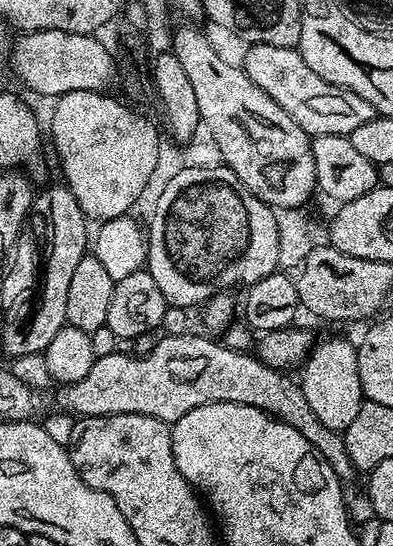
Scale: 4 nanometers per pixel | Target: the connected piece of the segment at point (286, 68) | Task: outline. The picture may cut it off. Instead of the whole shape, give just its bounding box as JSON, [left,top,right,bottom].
[240,43,376,137]

